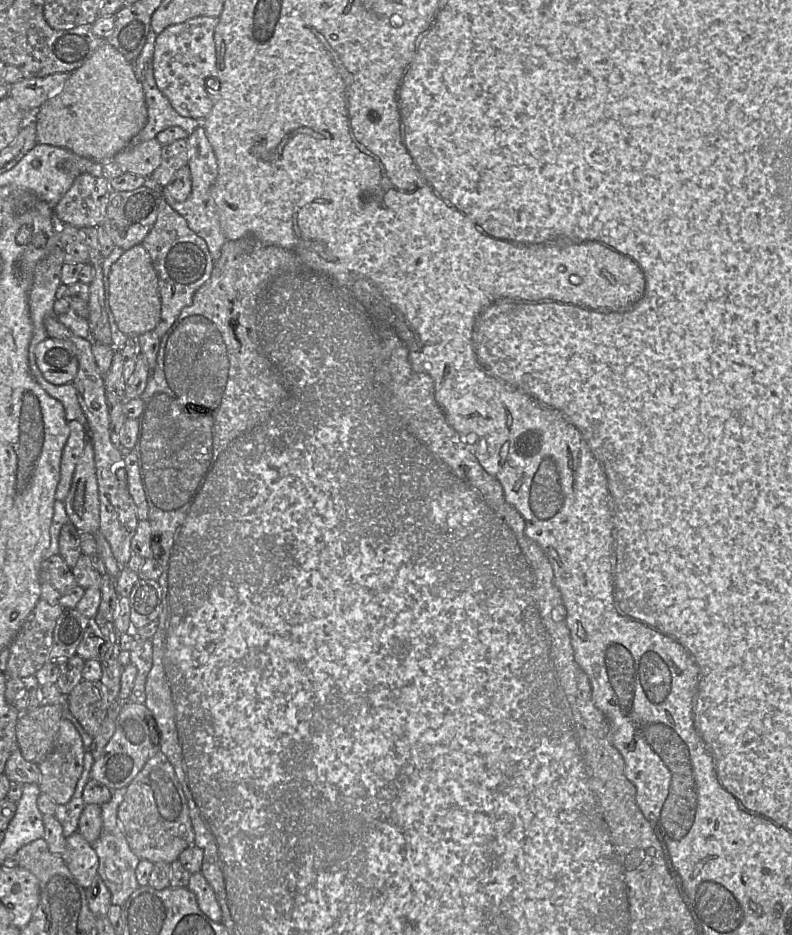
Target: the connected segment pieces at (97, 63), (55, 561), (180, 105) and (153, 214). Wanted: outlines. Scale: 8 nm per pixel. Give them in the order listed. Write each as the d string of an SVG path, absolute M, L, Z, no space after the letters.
M103 42L94 54L70 73L63 87L34 112L37 144L66 148L78 156L105 163L128 148L146 126L147 105L132 63Z
M60 554L42 561L40 583L41 598L51 605L59 604L59 599L77 585L72 569Z
M199 16L167 27L157 36L153 56L156 84L174 109L201 122L210 114L213 100L207 80L216 76L215 28L219 17Z
M152 184L133 191L111 192L103 225L114 241L115 246L128 250L143 242L157 220L161 199L162 191Z

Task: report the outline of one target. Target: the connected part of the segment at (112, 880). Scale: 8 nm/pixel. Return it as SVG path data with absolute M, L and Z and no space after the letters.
M126 788L111 790L112 796L109 802L101 806L102 830L99 838L91 843L99 859L98 877L100 877L111 893L111 903L122 907L130 895L140 886L136 879L136 868L140 859L132 852L127 839L122 831L118 819L118 808L122 803Z

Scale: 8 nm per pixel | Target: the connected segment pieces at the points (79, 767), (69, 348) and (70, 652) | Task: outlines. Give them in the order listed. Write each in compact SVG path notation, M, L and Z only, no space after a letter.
M62 718L54 750L38 765L41 793L57 805L68 803L83 771L85 751L75 726Z
M47 337L36 346L35 359L41 374L50 383L73 383L79 362L71 342Z
M64 608L57 619L49 662L59 663L77 654L90 619L76 608Z

